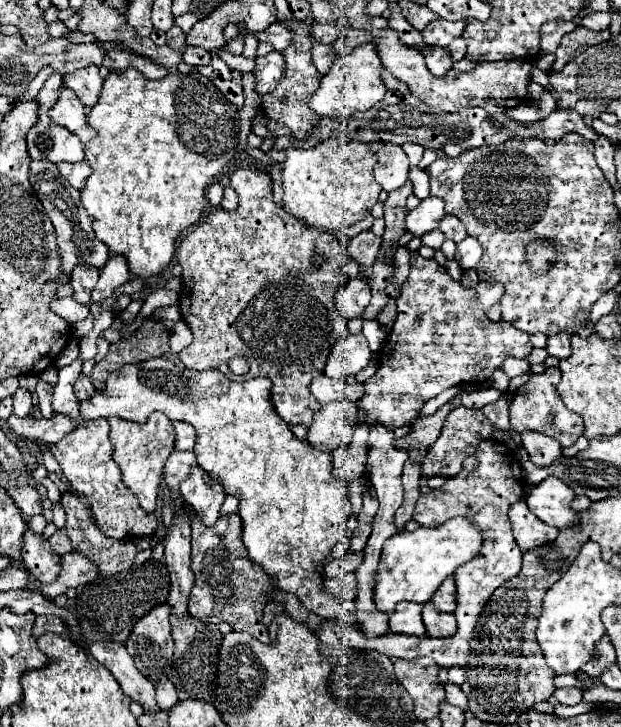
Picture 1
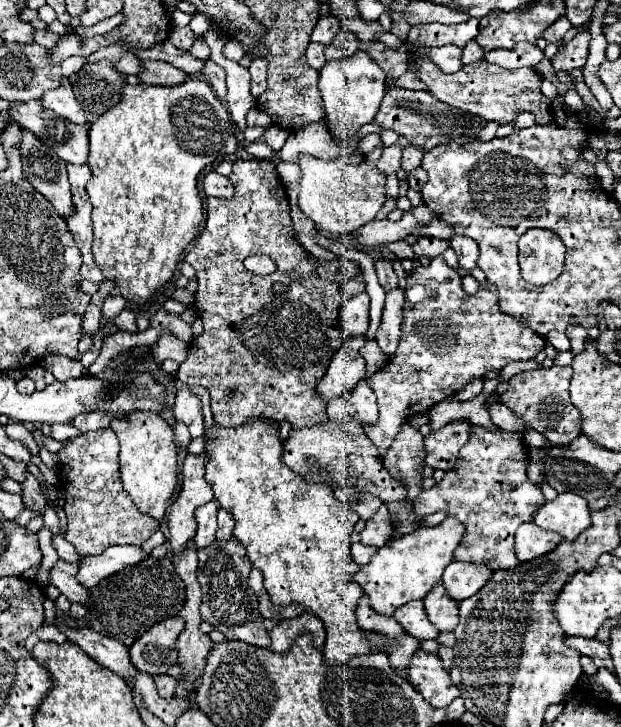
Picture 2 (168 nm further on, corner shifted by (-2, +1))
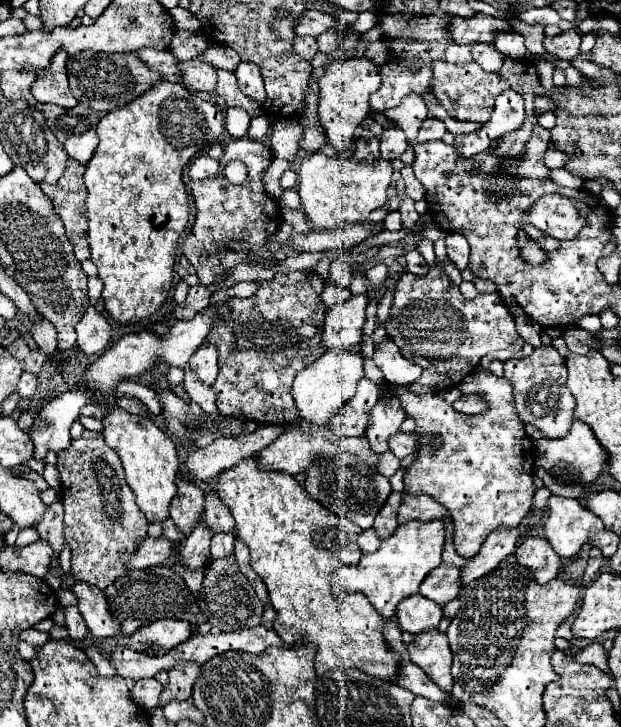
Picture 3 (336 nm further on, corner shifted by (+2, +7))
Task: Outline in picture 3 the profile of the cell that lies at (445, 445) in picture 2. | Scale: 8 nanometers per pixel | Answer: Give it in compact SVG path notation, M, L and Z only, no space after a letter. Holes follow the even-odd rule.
M392 434L392 438L388 438L388 446L390 446L390 452L396 454L396 458L406 458L408 454L414 452L414 446L416 442L420 442L420 436L418 434Z

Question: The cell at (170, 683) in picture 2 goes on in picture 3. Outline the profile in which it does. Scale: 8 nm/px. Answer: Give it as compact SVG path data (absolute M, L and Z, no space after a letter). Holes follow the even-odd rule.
M142 678L142 680L134 682L134 688L130 690L130 698L138 706L152 710L158 706L158 696L160 696L162 688L164 686L156 678Z

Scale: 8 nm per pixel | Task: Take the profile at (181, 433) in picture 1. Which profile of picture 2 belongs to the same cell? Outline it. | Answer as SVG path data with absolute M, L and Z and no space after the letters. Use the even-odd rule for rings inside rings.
M180 388L174 404L174 418L188 426L190 436L198 438L204 434L204 420L200 410L200 400L186 388Z

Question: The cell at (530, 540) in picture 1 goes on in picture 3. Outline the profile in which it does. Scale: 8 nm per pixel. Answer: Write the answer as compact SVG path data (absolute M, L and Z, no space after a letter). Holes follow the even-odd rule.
M526 538L518 548L516 548L516 560L524 568L532 570L534 580L538 584L546 584L558 574L560 566L560 556L552 550L550 542L546 538Z

